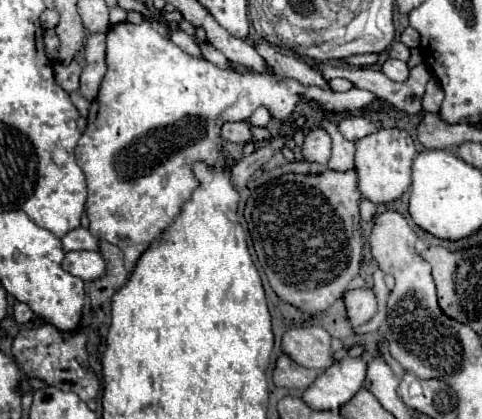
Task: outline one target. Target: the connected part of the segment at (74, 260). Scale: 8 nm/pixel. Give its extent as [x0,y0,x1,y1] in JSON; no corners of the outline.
[64,251,106,281]

